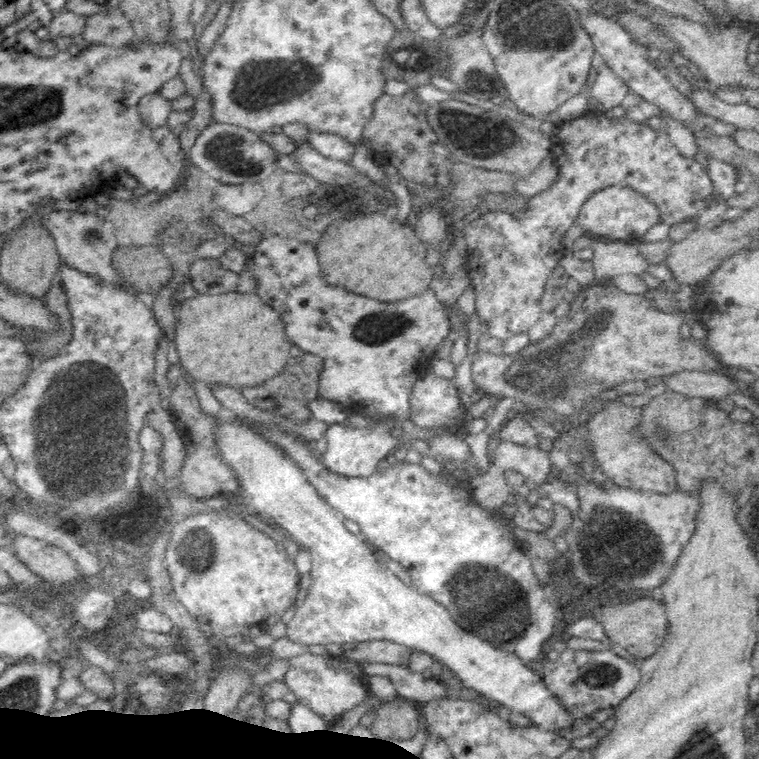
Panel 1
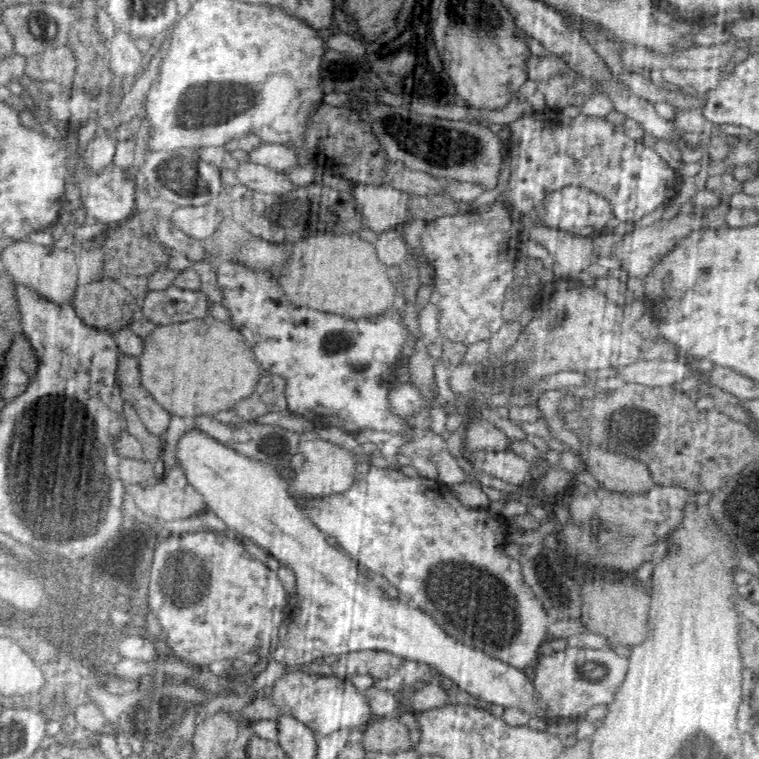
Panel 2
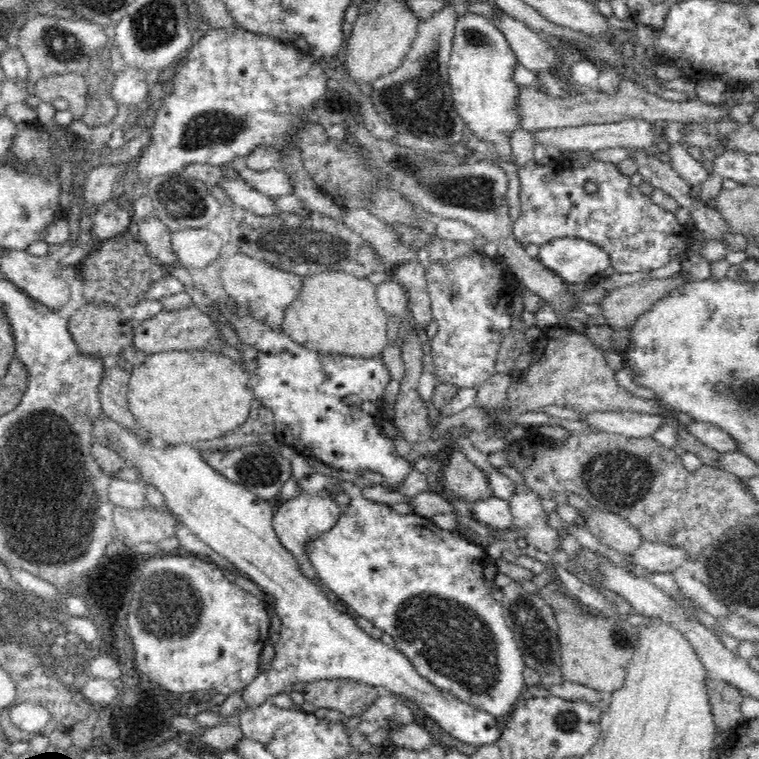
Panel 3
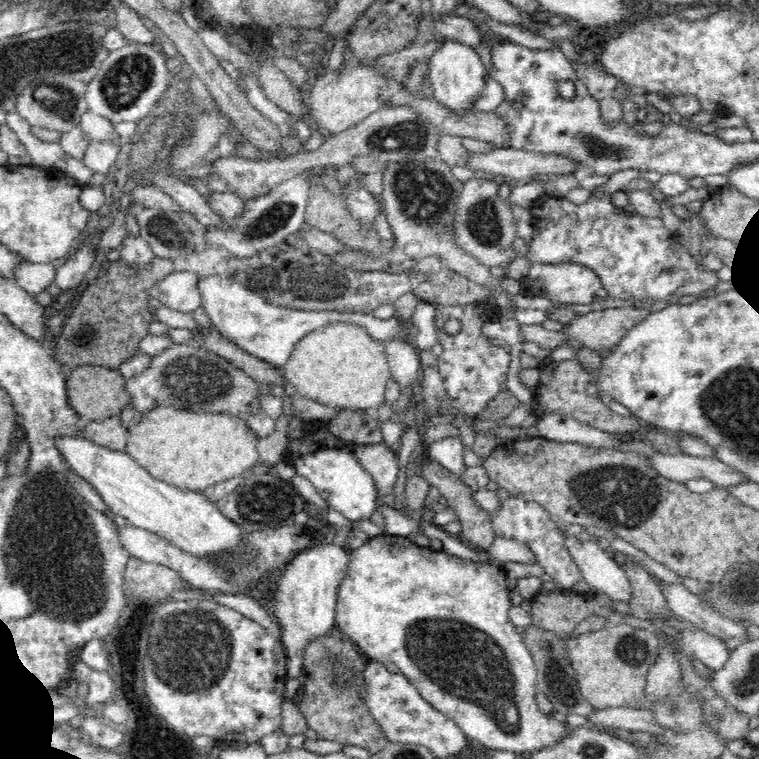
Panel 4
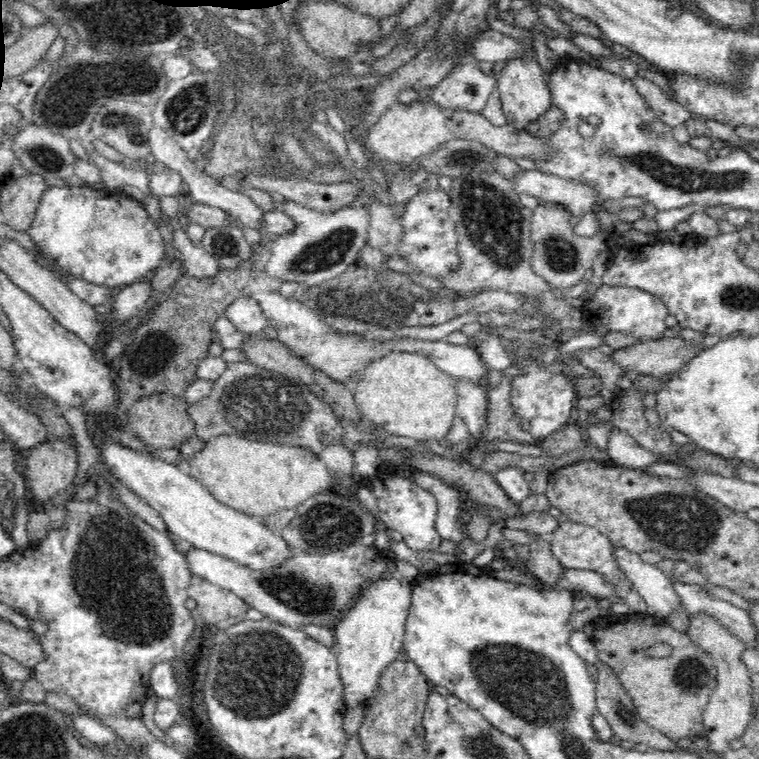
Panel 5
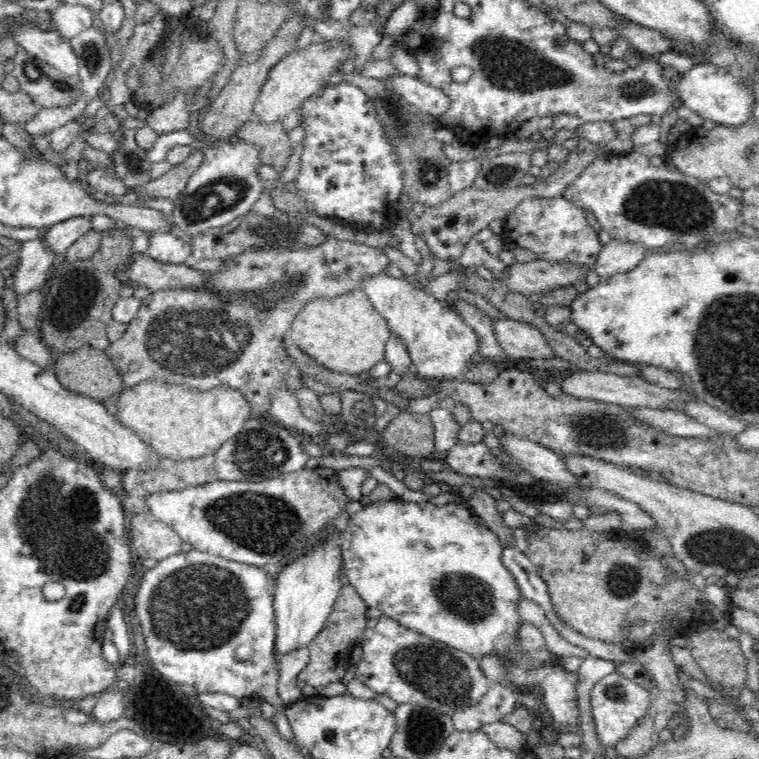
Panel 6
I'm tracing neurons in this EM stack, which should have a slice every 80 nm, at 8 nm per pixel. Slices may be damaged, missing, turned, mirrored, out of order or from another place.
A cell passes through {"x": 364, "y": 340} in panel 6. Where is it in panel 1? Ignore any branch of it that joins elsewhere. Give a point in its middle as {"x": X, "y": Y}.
{"x": 373, "y": 255}

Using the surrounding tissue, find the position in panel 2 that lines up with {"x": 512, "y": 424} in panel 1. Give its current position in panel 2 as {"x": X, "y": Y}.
{"x": 486, "y": 426}

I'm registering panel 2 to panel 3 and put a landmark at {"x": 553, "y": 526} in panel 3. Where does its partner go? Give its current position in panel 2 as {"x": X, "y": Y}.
{"x": 567, "y": 480}

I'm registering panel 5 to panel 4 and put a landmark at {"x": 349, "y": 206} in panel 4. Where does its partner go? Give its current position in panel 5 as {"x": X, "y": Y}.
{"x": 418, "y": 230}

